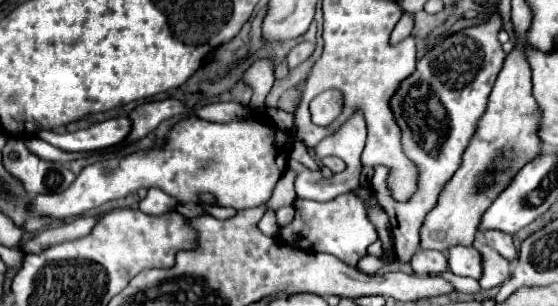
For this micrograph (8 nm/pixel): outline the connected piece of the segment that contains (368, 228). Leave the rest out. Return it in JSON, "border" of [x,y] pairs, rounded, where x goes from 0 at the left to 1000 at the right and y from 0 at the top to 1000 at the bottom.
{"border":[[[670,631],[659,637],[659,663],[642,637],[606,637],[602,650],[584,663],[538,650],[527,663],[530,683],[527,722],[516,742],[505,742],[498,775],[516,801],[591,827],[624,866],[638,866],[656,833],[659,807],[677,781],[677,755],[674,735],[663,722],[659,676],[674,676],[688,690],[677,650],[670,644]]]}

